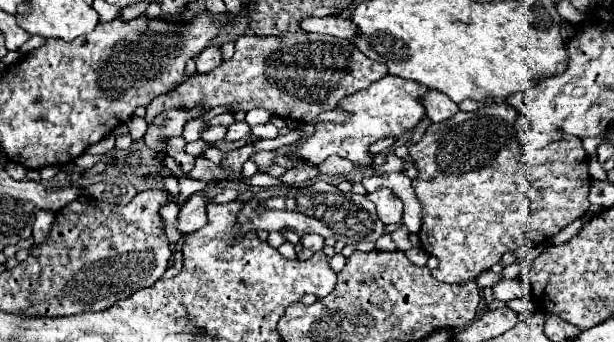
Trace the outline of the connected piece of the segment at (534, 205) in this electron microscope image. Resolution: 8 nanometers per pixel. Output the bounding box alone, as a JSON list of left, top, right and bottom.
[410,103,592,283]

